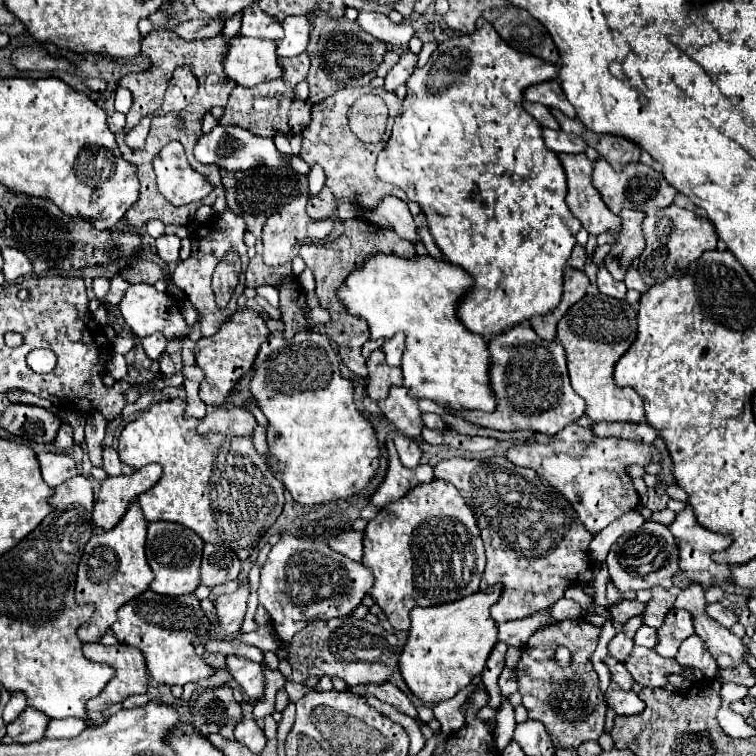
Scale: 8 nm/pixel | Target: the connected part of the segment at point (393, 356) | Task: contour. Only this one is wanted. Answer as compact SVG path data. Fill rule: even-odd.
M402 332L385 341L382 350L385 353L386 363L393 367L400 367L405 348L405 335Z

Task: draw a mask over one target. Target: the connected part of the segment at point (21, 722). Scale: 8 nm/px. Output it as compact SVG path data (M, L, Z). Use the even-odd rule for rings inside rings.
M26 707L22 711L22 715L8 725L8 737L16 743L40 741L40 739L44 739L44 733L48 729L48 721L50 719L46 715L42 715L40 711Z

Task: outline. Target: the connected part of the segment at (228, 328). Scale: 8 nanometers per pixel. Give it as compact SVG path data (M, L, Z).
M238 311L232 315L228 323L212 337L202 337L196 341L194 355L198 367L206 373L200 385L200 397L208 407L224 405L226 397L236 389L236 383L252 369L254 359L258 355L258 347L268 339L270 331L266 329L266 321L256 311Z

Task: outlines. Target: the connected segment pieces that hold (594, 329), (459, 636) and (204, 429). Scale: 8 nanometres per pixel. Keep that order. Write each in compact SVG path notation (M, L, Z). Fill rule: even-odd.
M586 295L566 311L558 321L558 335L568 357L568 371L574 391L586 401L586 415L600 423L640 423L644 407L638 393L628 387L618 387L614 381L614 365L636 339L636 311L624 299L606 295Z
M492 585L466 599L436 607L414 607L412 627L400 655L400 673L410 691L424 703L438 703L454 697L478 673L482 673L488 655L498 643L498 627L490 617L490 607L498 603L502 587Z
M220 407L214 413L206 413L206 417L198 423L198 433L222 433L232 437L252 435L256 429L256 419L246 409L226 409Z

